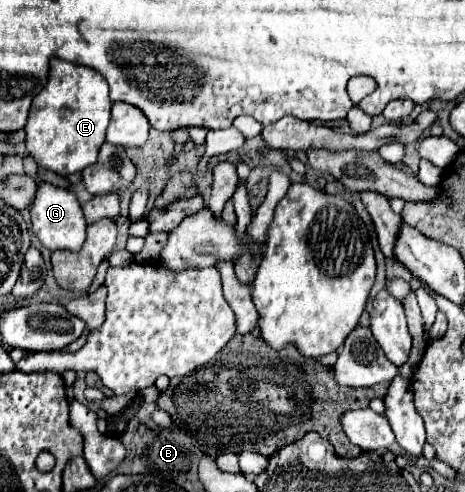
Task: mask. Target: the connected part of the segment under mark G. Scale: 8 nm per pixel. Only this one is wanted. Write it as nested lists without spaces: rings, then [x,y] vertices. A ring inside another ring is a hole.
[[[42,182],[30,206],[30,220],[32,220],[34,234],[50,252],[56,252],[56,250],[78,252],[86,240],[86,220],[76,196],[70,190]]]

